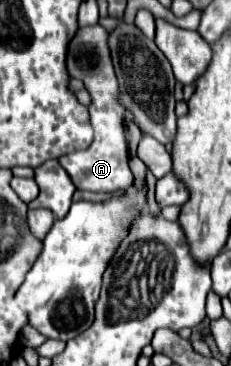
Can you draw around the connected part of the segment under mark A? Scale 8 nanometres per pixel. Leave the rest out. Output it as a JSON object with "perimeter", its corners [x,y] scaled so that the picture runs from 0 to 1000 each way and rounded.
{"perimeter":[[[433,66],[346,77],[294,126],[294,164],[286,164],[303,208],[346,213],[398,262],[390,333],[407,350],[407,388],[372,410],[268,426],[260,448],[294,470],[294,481],[312,486],[312,497],[338,519],[390,519],[390,525],[554,519],[580,497],[580,481],[554,459],[554,404],[545,404],[537,350],[528,350],[537,290],[502,268],[511,262],[511,219],[494,208],[459,109],[468,109],[468,87]]]}

